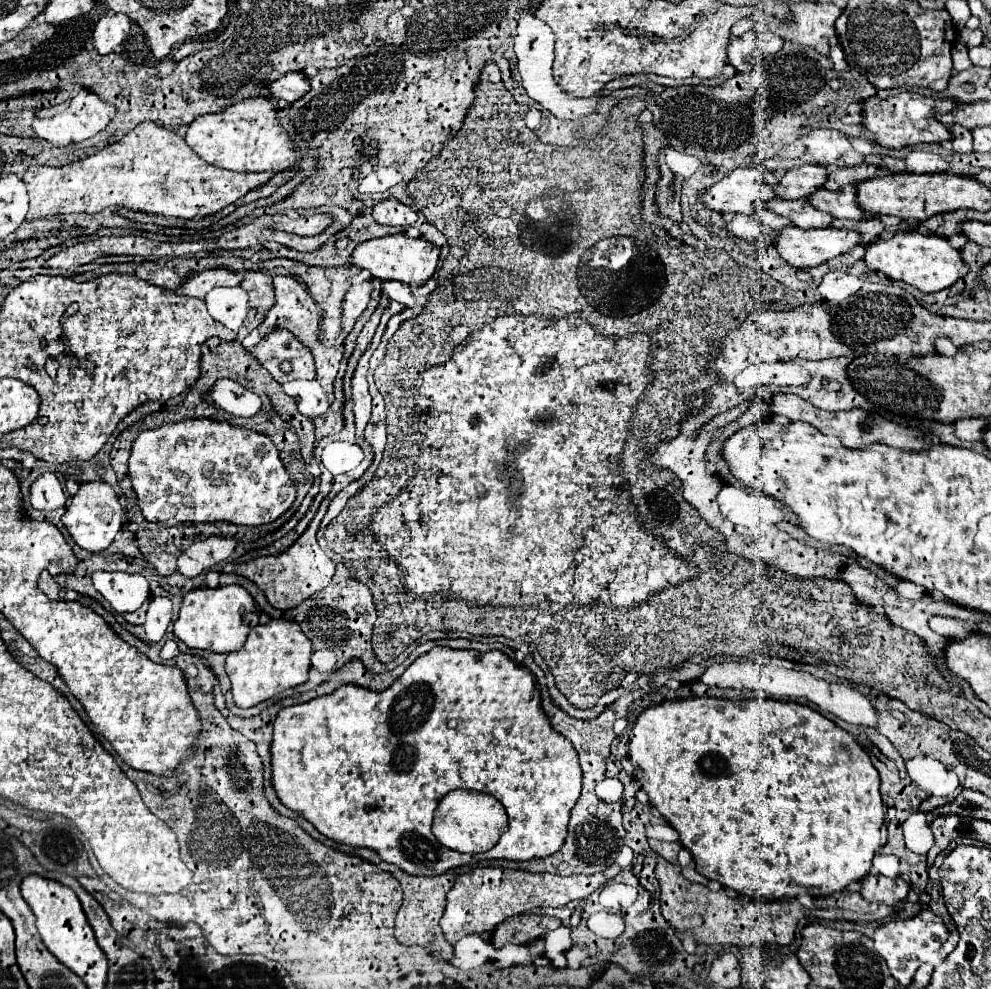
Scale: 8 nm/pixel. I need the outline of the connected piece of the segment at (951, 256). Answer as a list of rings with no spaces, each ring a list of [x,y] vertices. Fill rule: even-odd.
[[[898,231],[890,239],[878,239],[870,245],[866,245],[864,261],[866,261],[868,269],[880,271],[888,279],[914,285],[922,293],[942,291],[968,273],[968,265],[962,261],[960,251],[954,249],[946,237],[920,235],[918,231],[906,231],[906,233]]]

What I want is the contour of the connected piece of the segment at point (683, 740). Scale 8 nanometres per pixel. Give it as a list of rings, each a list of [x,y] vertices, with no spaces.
[[[708,696],[664,701],[660,705],[644,709],[638,715],[630,733],[628,749],[636,779],[648,793],[650,803],[680,833],[680,843],[692,853],[696,861],[696,871],[708,879],[720,881],[724,887],[736,891],[738,895],[762,901],[778,901],[784,897],[796,897],[800,893],[820,897],[842,891],[852,881],[860,881],[870,873],[872,857],[880,847],[880,829],[884,825],[884,807],[878,791],[880,787],[878,771],[874,769],[868,753],[854,741],[854,737],[848,731],[840,729],[836,723],[832,723],[828,717],[824,717],[807,704],[771,698],[732,701]]]

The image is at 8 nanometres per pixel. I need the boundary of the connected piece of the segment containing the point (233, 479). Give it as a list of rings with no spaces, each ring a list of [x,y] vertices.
[[[206,417],[164,423],[162,427],[142,431],[130,449],[128,475],[132,479],[132,489],[144,519],[164,527],[216,521],[254,527],[266,525],[286,513],[296,499],[296,483],[290,479],[284,463],[278,457],[278,449],[268,435]]]

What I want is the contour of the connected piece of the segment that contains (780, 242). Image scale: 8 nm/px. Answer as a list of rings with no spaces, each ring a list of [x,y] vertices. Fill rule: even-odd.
[[[788,227],[774,241],[774,247],[796,269],[816,267],[832,257],[844,255],[860,243],[860,233],[846,229],[798,229]]]

